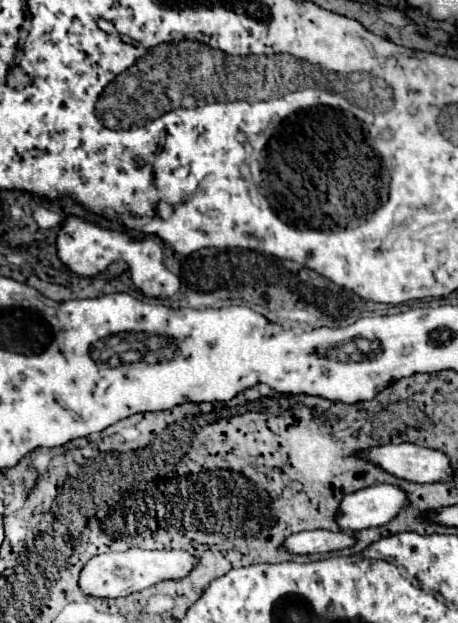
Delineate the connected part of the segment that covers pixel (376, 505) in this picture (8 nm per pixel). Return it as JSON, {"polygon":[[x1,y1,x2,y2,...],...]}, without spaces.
{"polygon":[[386,483,372,485,342,499,338,523,342,529,352,531,382,527,408,507,408,503,404,489]]}

